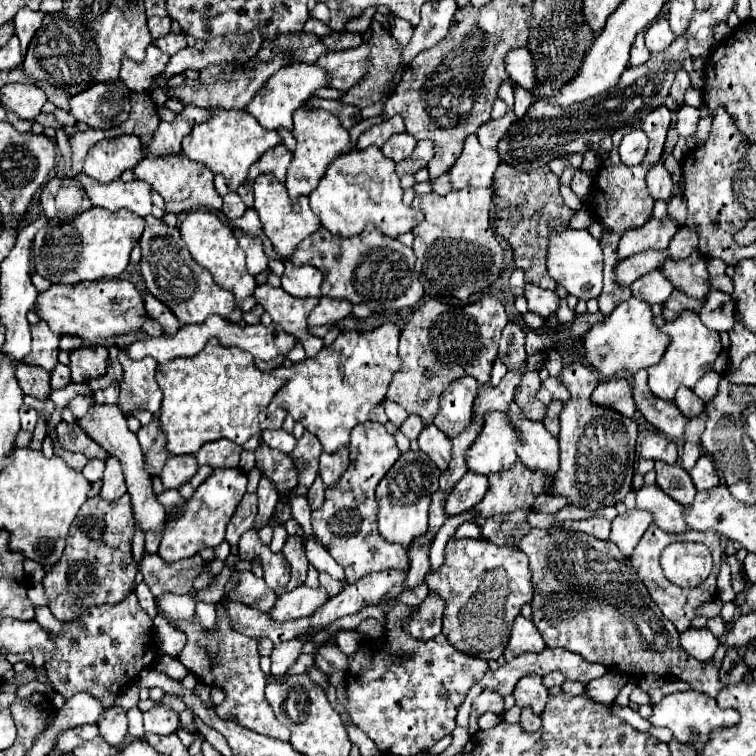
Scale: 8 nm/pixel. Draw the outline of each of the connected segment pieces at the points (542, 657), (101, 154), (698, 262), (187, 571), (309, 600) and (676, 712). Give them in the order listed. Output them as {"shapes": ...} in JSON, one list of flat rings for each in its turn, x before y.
{"shapes":[[[545,649,543,653,531,653,525,652,511,661,507,661,503,667,499,667,497,671,487,671,483,675,483,679,479,679,477,683,483,687,483,689,491,689,491,691,497,691,501,697,513,693,515,685,522,677,535,673,540,676,545,676,551,671,561,671,567,679,571,681,581,681,583,685,587,685,589,681,601,677,603,673,607,673,607,667,603,669,603,665,593,665,593,663,587,663,583,657,579,657,577,653,571,653,567,649]],[[121,135,115,139,99,141,99,145,91,147,85,157,83,173,101,183,107,183,119,179,123,171,133,169,141,159,143,151,139,137]],[[691,255,689,259,680,261,667,260,661,271,689,297,703,299,713,287,709,285,709,273,706,259,699,255]],[[145,553,139,569,155,597,159,597,163,593,183,595,183,593,191,591,195,577,199,577,199,573,203,571,203,559,199,555,195,555,191,559,167,563,157,553,155,555]],[[299,585,297,589,279,595,275,609,271,609,269,615,271,615,271,619,277,619,277,621,307,617,307,615,315,613,315,609,321,609,321,605,325,605,327,599,329,599,329,595,327,595,325,587,313,589,307,585]],[[683,691,683,693,671,693,663,697,657,705,653,705,653,715,649,717,649,723,655,727,667,727,673,737,679,743,685,743,689,747,695,747,697,753,703,751,705,743,709,741,711,731,719,727,731,727,739,721,739,713,735,709,721,709,713,697,707,697,699,691]]]}

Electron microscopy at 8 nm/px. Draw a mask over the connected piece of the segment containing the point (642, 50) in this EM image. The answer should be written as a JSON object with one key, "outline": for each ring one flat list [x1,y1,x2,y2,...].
{"outline":[[639,31,637,37,635,37,635,41,633,41,633,47,631,47,631,61,629,61,629,65,643,65,643,63,647,63,649,55,651,55,649,49,645,47,643,35,645,35,645,31]]}

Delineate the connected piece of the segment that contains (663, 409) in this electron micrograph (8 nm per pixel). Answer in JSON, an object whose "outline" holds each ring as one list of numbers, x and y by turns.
{"outline":[[635,373,635,387,633,387,633,397,637,403,637,409,643,413,643,417,655,425,659,431,663,431,669,439,679,439,685,433,685,425,689,417,685,417,679,407,671,401,655,399,645,383,645,375]]}

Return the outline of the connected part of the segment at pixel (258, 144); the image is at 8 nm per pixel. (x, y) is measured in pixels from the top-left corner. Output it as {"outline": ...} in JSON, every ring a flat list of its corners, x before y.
{"outline":[[211,109,211,119,205,123,197,123,193,131,183,139,183,155,187,155,193,161,203,163,213,173,221,173,227,181,227,187,231,191,237,191,237,187,247,179,249,167,269,149,281,143,281,137,277,131,263,129,255,117,251,117,247,111,225,111,225,109]]}

